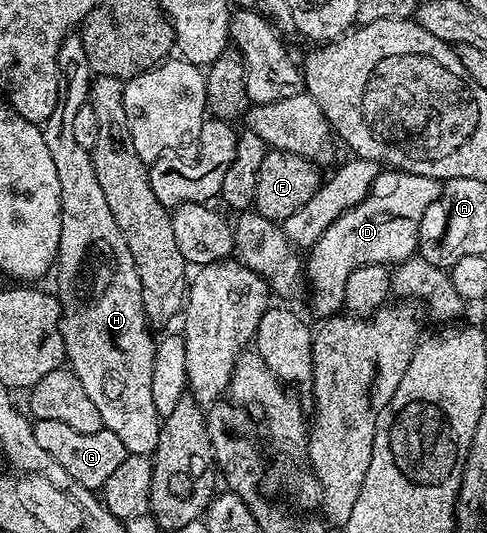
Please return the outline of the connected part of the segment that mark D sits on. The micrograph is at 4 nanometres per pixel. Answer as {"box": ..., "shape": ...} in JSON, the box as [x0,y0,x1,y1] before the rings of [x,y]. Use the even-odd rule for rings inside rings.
{"box":[306,170,441,318],"shape":[[[399,170],[383,171],[372,187],[372,195],[328,227],[326,234],[322,234],[322,238],[318,238],[318,242],[312,245],[307,253],[308,258],[306,256],[306,280],[309,285],[312,283],[312,308],[320,318],[335,316],[344,308],[347,278],[354,270],[367,264],[395,266],[417,255],[424,211],[429,208],[430,202],[438,199],[441,187],[441,181],[434,178]]]}

